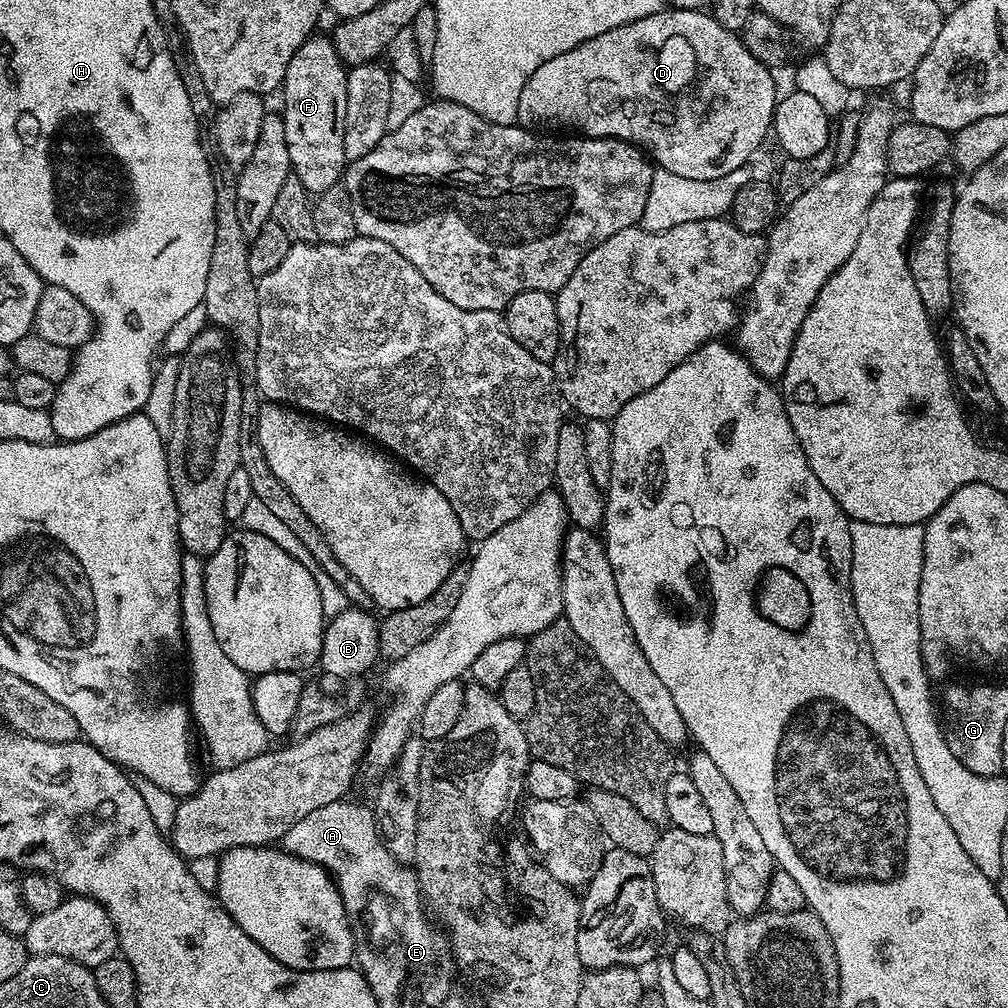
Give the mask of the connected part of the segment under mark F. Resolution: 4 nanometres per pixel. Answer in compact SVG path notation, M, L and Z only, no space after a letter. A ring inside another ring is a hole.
M313 34L308 37L307 42L300 47L294 54L294 58L290 58L290 66L286 66L286 74L284 75L284 83L282 85L282 93L284 92L284 109L282 115L284 125L286 126L286 150L290 150L290 162L294 175L301 180L302 186L309 194L319 194L327 190L330 186L341 183L342 177L346 171L346 161L344 158L344 123L346 122L346 82L348 81L348 73L346 65L340 60L339 54L336 53L335 46L327 35Z

